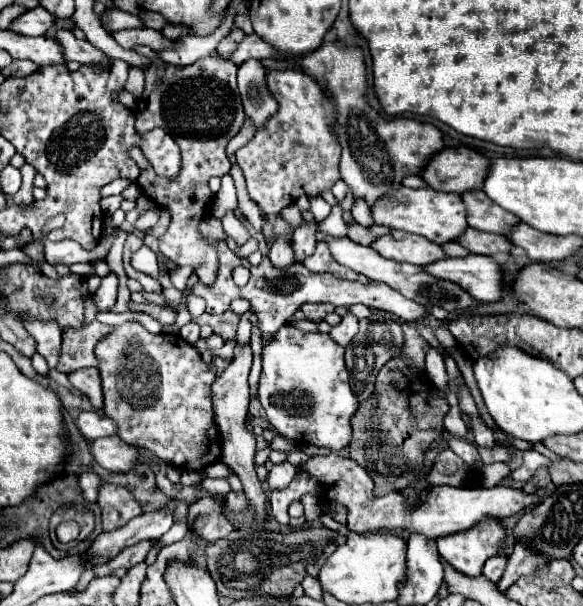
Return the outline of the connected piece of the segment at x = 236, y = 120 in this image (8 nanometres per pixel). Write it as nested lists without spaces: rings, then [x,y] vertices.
[[[133,47],[137,53],[151,57],[153,63],[145,69],[145,91],[141,97],[141,107],[137,115],[137,131],[145,133],[155,127],[165,129],[183,153],[183,171],[175,181],[165,181],[155,175],[153,167],[145,161],[139,147],[129,149],[129,157],[141,169],[137,183],[145,195],[151,195],[153,201],[169,211],[171,223],[167,231],[159,237],[159,253],[165,255],[175,265],[191,265],[195,267],[199,281],[203,285],[213,285],[217,279],[219,257],[217,249],[213,249],[207,239],[199,233],[199,223],[203,219],[205,207],[211,205],[213,193],[209,189],[211,177],[223,177],[229,173],[231,163],[225,155],[225,145],[233,139],[243,127],[245,113],[237,89],[237,65],[233,61],[223,61],[221,57],[203,57],[193,65],[179,67],[167,65],[155,59],[155,51],[149,47]]]

